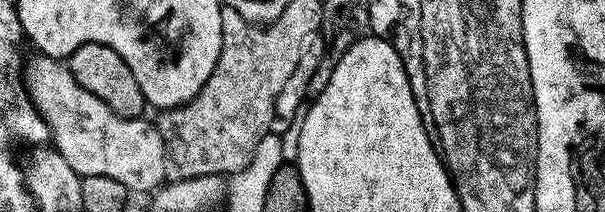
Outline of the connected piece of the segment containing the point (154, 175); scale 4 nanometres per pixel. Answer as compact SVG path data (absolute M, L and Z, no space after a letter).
M46 56L27 58L23 68L23 87L26 88L35 111L51 130L54 149L65 156L65 164L83 178L109 176L121 180L128 192L154 192L164 185L169 174L167 150L159 135L158 125L147 123L146 117L122 118L93 92L81 88L71 70L60 59Z

